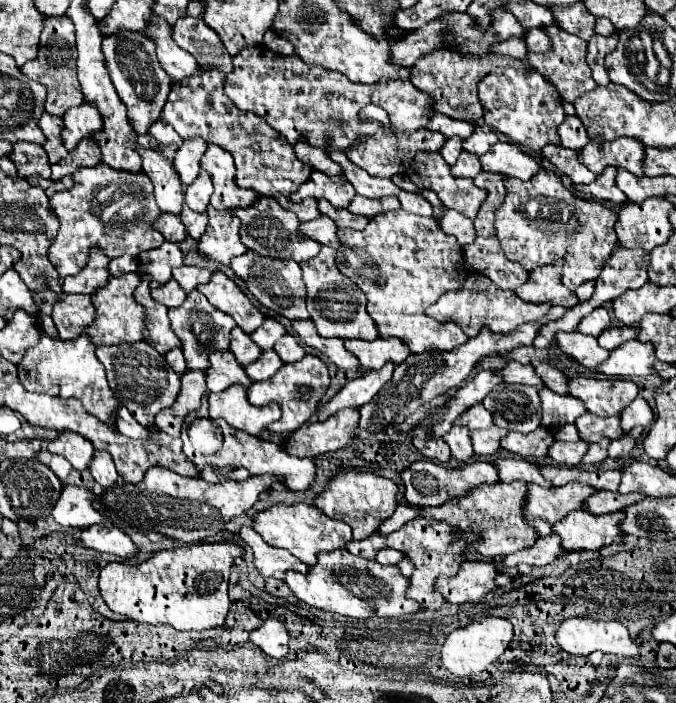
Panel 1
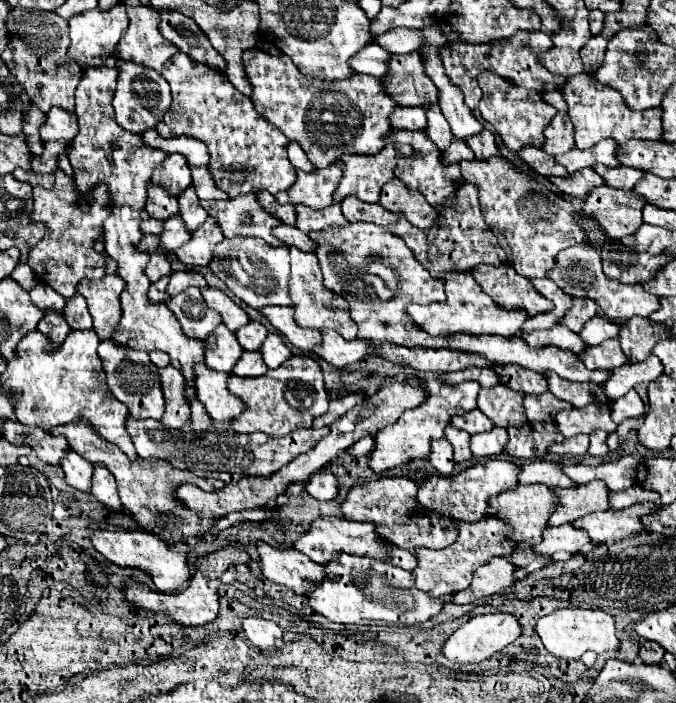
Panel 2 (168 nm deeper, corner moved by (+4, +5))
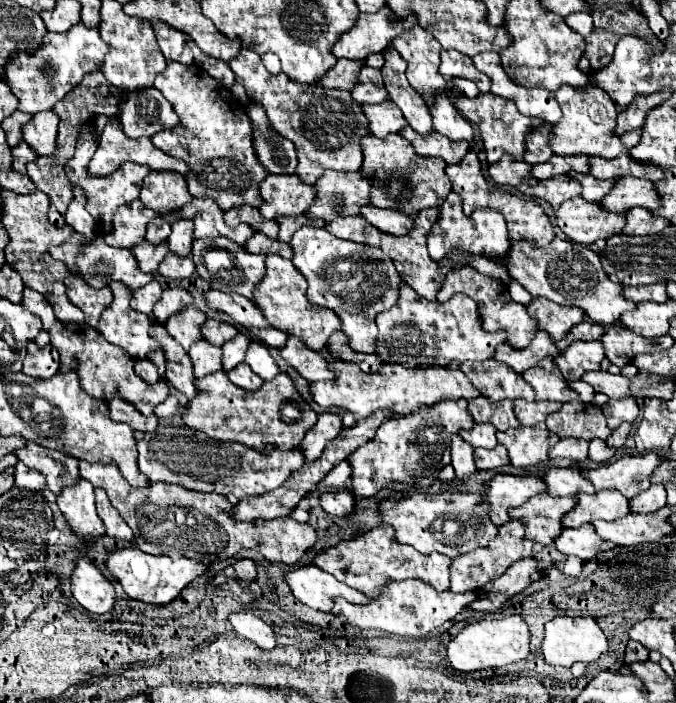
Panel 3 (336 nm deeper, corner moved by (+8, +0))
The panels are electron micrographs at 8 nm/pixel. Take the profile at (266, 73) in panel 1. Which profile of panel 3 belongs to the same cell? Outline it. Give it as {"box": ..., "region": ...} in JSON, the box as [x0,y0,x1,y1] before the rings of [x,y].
{"box":[229,48,369,184],"region":[[[243,48],[243,52],[229,62],[229,66],[247,90],[249,100],[261,104],[271,126],[295,144],[299,160],[295,174],[301,182],[313,184],[329,168],[337,172],[359,172],[363,162],[359,140],[369,134],[369,128],[361,106],[351,100],[349,92],[329,88],[311,88],[311,92],[307,92],[305,84],[295,84],[283,74],[269,74],[261,62],[261,56],[247,48]]]}

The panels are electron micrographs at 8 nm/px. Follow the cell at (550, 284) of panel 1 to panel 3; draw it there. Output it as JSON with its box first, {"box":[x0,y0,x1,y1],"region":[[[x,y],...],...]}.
{"box":[437,266,537,350],"region":[[[461,266],[455,272],[449,272],[437,292],[437,302],[447,302],[453,294],[467,294],[469,298],[473,298],[477,302],[479,308],[479,316],[481,316],[481,326],[487,332],[507,332],[507,344],[515,350],[523,350],[527,348],[527,344],[535,338],[537,328],[535,328],[535,320],[531,320],[531,316],[527,316],[527,310],[523,304],[517,304],[513,300],[505,300],[507,298],[507,286],[497,282],[495,278],[489,278],[485,274],[479,274],[475,268],[471,266]]]}

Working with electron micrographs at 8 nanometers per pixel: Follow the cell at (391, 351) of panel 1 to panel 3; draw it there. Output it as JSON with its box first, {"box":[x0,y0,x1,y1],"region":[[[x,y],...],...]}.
{"box":[281,336,333,382],"region":[[[295,336],[287,338],[287,344],[281,348],[281,358],[309,382],[331,380],[327,364],[333,360],[325,352],[311,352],[309,348],[303,348],[301,340],[295,340]]]}

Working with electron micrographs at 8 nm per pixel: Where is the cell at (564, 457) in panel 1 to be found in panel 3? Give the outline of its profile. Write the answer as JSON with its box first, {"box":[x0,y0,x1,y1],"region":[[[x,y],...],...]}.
{"box":[549,438,587,462],"region":[[[561,438],[549,452],[549,458],[569,458],[575,462],[583,462],[587,458],[587,440],[579,438]]]}

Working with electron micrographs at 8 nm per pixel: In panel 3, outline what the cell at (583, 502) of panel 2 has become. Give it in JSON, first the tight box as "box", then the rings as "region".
{"box":[563,490,631,528],"region":[[[601,490],[597,494],[579,494],[579,504],[563,518],[563,524],[577,528],[593,520],[617,520],[631,514],[629,500],[617,490]]]}

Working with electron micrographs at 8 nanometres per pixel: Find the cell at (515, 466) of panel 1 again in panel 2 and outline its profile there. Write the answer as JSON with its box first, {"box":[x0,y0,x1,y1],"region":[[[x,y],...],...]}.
{"box":[519,459,571,489],"region":[[[537,459],[533,463],[527,463],[519,471],[519,483],[543,483],[549,489],[553,487],[571,487],[571,479],[563,475],[563,469],[557,463]]]}

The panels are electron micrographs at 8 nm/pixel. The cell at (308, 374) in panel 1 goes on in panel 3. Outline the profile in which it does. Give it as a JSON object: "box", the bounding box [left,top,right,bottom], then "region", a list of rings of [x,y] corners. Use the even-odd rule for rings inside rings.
{"box":[183,370,317,454],"region":[[[217,370],[213,374],[207,374],[205,378],[195,380],[195,388],[197,396],[185,406],[183,424],[205,432],[219,442],[237,442],[265,454],[269,454],[271,450],[291,450],[299,446],[299,440],[317,420],[317,414],[301,400],[291,378],[285,374],[277,374],[273,380],[265,382],[259,392],[239,392],[239,388],[231,384],[227,374],[223,370]],[[287,402],[299,406],[301,410],[301,418],[293,424],[285,424],[281,418],[281,406]]]}

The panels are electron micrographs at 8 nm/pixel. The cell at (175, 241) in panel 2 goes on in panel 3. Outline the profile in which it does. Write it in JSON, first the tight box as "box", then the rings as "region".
{"box":[131,242,169,274],"region":[[[143,242],[143,244],[135,246],[135,248],[131,248],[131,252],[133,252],[141,272],[155,274],[155,268],[163,260],[163,256],[169,252],[169,248],[167,248],[167,244],[159,244],[159,248],[151,248],[151,244]]]}

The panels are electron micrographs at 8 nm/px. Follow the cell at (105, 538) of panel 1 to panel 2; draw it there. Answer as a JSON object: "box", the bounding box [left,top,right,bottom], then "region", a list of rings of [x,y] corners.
{"box":[91,529,189,593],"region":[[[99,529],[99,531],[95,531],[91,535],[91,543],[111,563],[123,565],[123,567],[139,567],[139,569],[147,571],[153,577],[153,581],[155,581],[155,587],[159,591],[163,591],[163,593],[183,585],[189,579],[189,569],[187,569],[187,563],[185,563],[185,555],[183,553],[173,553],[155,535],[147,535],[147,533],[141,533],[141,531],[137,533],[137,531],[107,531],[107,529]]]}

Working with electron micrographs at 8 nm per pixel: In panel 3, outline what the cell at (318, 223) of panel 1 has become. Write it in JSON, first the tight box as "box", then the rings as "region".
{"box":[243,232,291,258],"region":[[[259,232],[253,234],[251,240],[247,240],[243,244],[243,250],[251,252],[251,254],[265,254],[265,256],[267,254],[279,254],[283,258],[291,258],[291,246],[289,244],[279,242],[279,240],[271,240],[267,236],[259,236]]]}

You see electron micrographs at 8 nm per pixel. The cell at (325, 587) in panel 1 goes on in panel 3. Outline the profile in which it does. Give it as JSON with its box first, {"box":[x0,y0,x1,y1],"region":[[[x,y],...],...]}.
{"box":[333,580,477,638],"region":[[[401,580],[401,582],[389,584],[383,590],[383,596],[371,600],[371,604],[365,604],[365,606],[349,604],[339,598],[339,600],[335,600],[333,612],[343,616],[349,624],[359,626],[359,628],[377,628],[377,630],[385,630],[385,632],[397,634],[397,636],[423,638],[431,630],[445,624],[447,620],[453,620],[475,598],[477,598],[477,592],[463,592],[463,594],[437,592],[435,588],[431,588],[429,584],[423,584],[419,580]]]}

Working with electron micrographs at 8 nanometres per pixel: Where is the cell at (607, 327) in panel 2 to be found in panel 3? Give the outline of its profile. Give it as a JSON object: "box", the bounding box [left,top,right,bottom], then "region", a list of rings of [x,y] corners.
{"box":[555,322,605,352],"region":[[[581,322],[581,324],[573,326],[563,340],[555,342],[555,346],[559,352],[563,352],[563,348],[567,348],[567,344],[571,344],[573,340],[599,340],[599,336],[603,336],[603,332],[605,332],[605,328],[599,324]]]}

